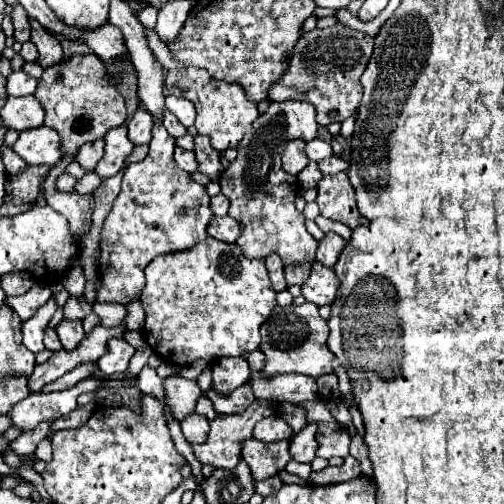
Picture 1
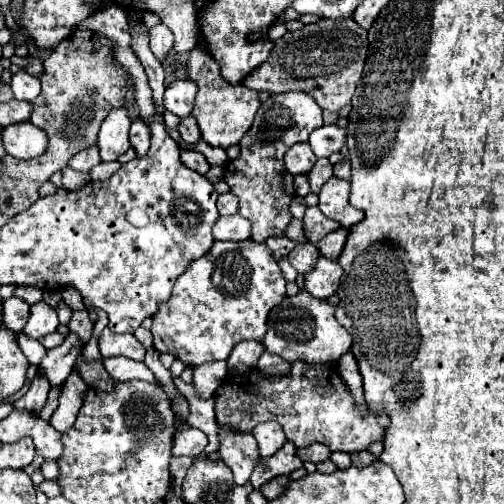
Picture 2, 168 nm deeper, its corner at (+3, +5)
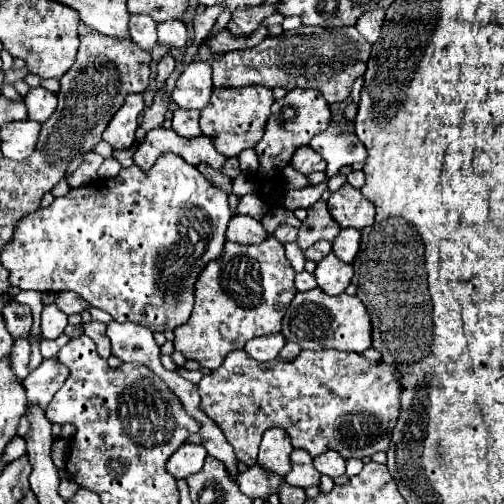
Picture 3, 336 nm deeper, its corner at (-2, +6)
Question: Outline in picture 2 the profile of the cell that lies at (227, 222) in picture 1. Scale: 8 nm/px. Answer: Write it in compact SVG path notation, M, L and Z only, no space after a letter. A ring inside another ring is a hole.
M240 215L220 217L214 223L212 233L218 241L244 241L250 237L250 221Z

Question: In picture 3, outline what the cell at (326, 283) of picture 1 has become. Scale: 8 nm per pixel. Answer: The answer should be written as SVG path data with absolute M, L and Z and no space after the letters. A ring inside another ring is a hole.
M329 254L317 264L315 278L319 288L327 294L343 294L345 288L351 284L353 266L341 262L335 254Z

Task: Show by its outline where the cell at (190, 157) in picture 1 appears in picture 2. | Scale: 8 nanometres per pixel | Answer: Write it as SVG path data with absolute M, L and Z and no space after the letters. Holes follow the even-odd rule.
M182 149L182 151L180 151L180 159L182 159L182 163L184 163L188 169L192 169L192 171L196 171L196 173L200 173L200 175L204 175L204 173L210 169L206 157L204 157L202 153L198 153L198 151Z

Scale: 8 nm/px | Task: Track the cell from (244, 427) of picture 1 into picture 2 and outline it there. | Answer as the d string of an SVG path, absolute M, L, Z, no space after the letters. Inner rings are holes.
M218 425L218 439L220 439L220 459L232 469L236 483L244 485L250 479L250 473L260 459L258 445L252 433L240 433L236 429Z

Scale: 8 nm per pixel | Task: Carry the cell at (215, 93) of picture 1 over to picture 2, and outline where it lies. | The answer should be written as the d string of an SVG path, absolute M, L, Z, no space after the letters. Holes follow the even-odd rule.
M192 49L190 57L186 61L186 79L198 85L198 95L196 95L196 105L192 109L192 115L198 121L202 139L210 145L218 147L228 147L234 145L242 139L242 135L250 129L254 115L260 107L258 91L248 89L246 85L232 85L220 77L220 69L212 57L200 49Z

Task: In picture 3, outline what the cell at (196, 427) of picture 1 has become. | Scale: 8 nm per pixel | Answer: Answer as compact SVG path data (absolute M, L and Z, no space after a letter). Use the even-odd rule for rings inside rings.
M183 444L175 454L171 454L171 458L167 460L167 472L181 480L181 478L187 478L195 472L199 472L203 468L203 460L205 460L207 452L203 446L197 446L197 444Z

